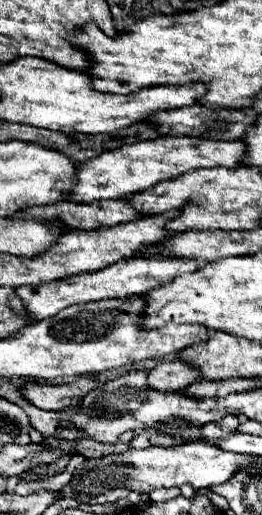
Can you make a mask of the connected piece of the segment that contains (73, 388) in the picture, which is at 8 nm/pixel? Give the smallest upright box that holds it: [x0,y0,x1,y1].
[21,378,99,412]

